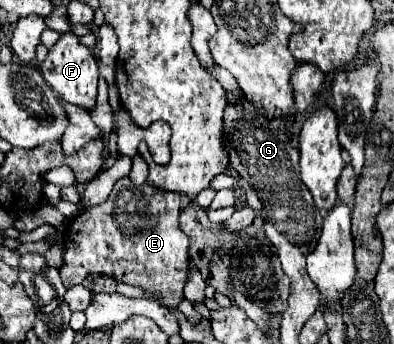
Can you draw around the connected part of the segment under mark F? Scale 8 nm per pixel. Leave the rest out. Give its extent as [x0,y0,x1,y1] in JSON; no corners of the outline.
[40,34,98,112]

